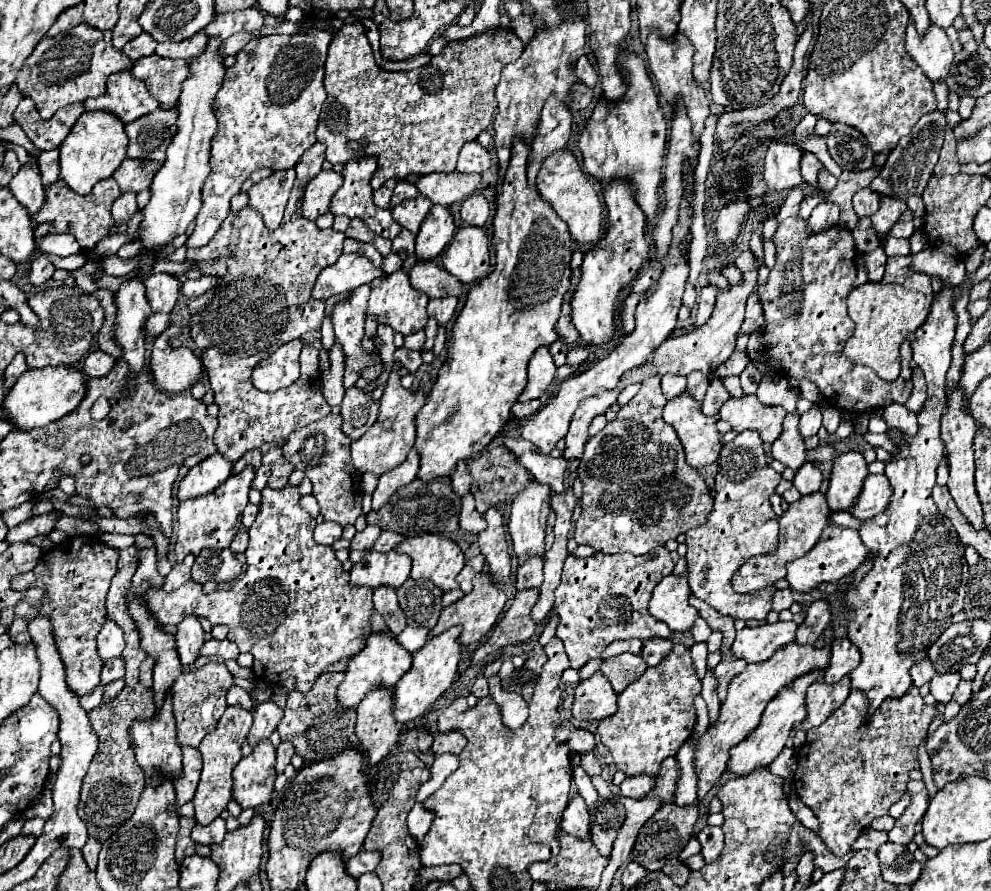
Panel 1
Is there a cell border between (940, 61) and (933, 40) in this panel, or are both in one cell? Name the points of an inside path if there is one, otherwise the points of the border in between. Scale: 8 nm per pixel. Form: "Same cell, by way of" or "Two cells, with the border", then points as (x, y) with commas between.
Same cell, by way of (936, 51)

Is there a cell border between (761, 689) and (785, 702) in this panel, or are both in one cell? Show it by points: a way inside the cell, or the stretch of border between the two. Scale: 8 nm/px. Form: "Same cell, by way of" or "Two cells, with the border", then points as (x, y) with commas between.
Two cells, with the border (754, 730), (760, 724), (762, 713), (774, 700), (774, 697), (777, 697), (778, 693), (783, 691), (783, 688), (790, 687), (796, 679), (811, 672)

